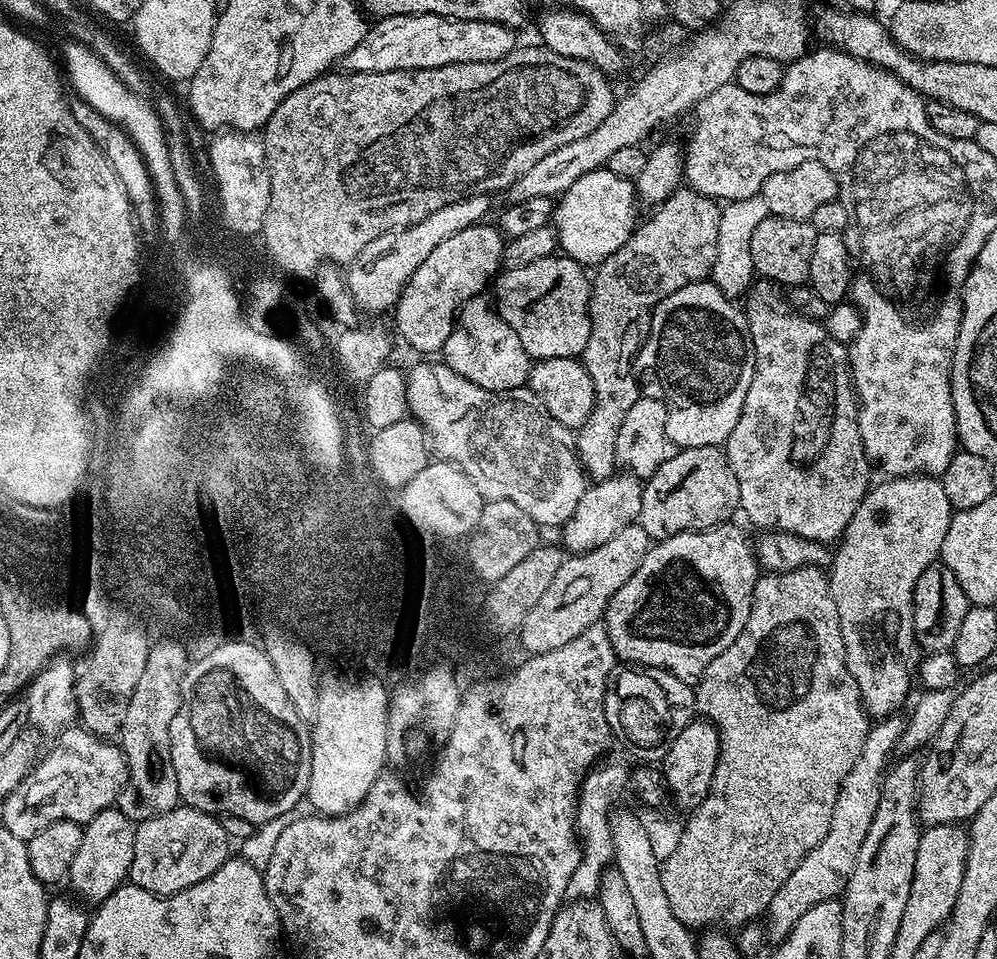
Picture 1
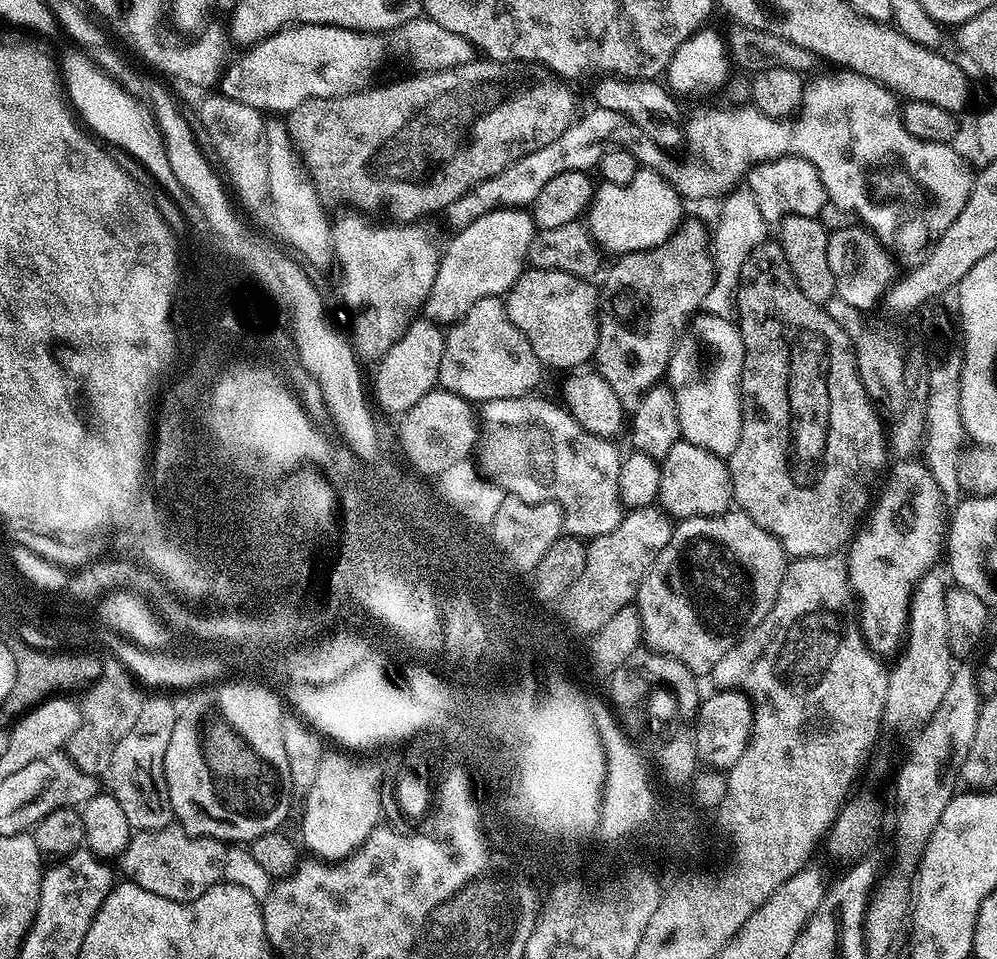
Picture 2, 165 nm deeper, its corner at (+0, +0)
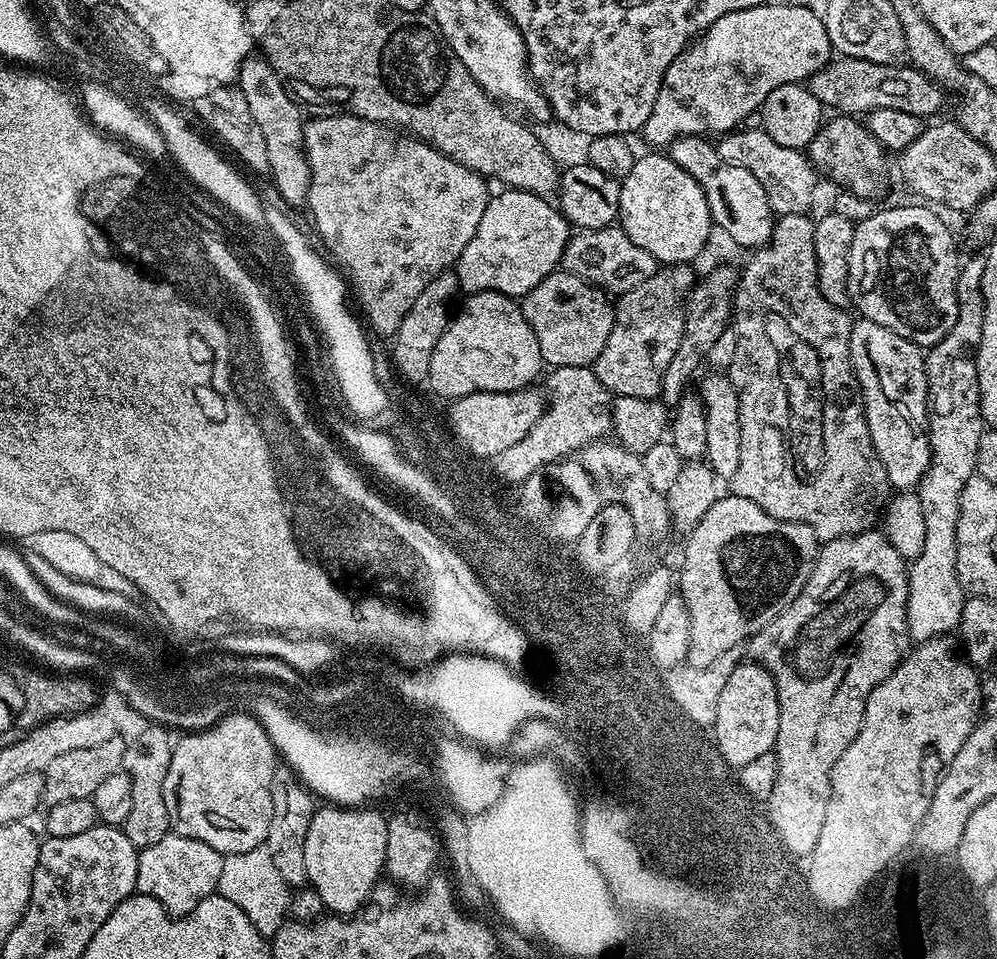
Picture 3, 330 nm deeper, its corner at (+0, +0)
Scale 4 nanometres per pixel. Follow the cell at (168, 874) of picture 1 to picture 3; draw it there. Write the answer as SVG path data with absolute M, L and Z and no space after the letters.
M169 834L154 842L154 846L139 849L136 892L154 898L168 915L179 918L190 914L202 898L217 895L223 865L224 856L214 846L206 846L198 838Z

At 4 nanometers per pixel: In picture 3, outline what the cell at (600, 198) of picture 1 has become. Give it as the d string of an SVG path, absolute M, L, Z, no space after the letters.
M649 151L649 156L637 155L634 162L634 170L626 174L626 178L620 181L620 214L619 227L634 242L634 246L642 246L661 265L688 264L708 244L708 235L714 232L712 215L706 202L706 194L682 166L675 164L666 154L659 151Z

